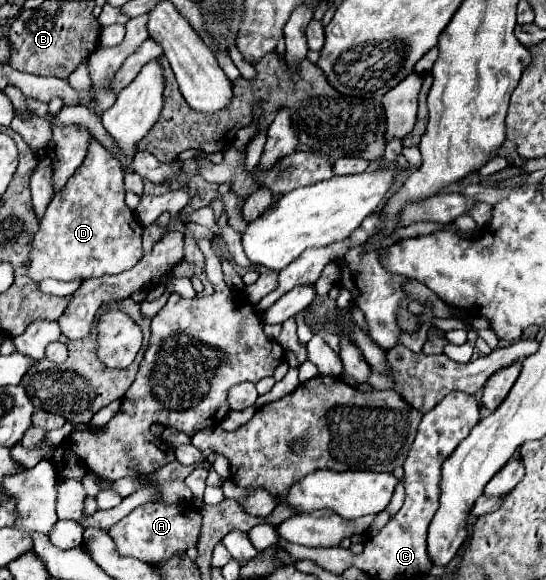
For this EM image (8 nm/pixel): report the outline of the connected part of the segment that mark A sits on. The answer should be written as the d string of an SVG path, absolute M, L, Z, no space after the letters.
M140 505L126 519L114 525L108 535L114 539L120 555L130 555L144 563L158 563L176 553L184 553L190 545L196 545L200 525L202 515L194 505Z

